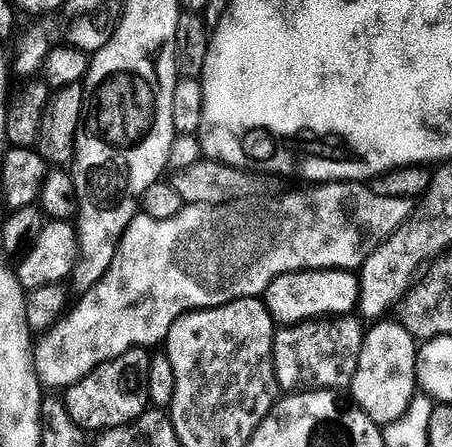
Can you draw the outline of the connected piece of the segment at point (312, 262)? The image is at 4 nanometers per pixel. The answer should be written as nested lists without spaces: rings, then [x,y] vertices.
[[[361,181],[318,183],[306,186],[304,189],[306,191],[289,191],[286,195],[274,194],[272,197],[239,199],[232,203],[186,206],[175,217],[171,217],[171,221],[155,221],[144,213],[138,214],[137,218],[131,221],[127,233],[121,238],[121,244],[115,253],[115,261],[111,261],[111,271],[106,273],[103,281],[99,281],[99,285],[92,287],[85,296],[80,298],[79,302],[81,304],[72,313],[70,319],[68,317],[62,318],[52,328],[51,334],[48,336],[48,338],[50,337],[49,344],[42,351],[40,348],[36,352],[36,374],[40,376],[42,384],[46,388],[61,387],[60,389],[68,389],[74,387],[75,384],[83,381],[83,377],[90,375],[99,365],[103,365],[107,361],[127,353],[132,347],[153,349],[156,343],[157,346],[164,344],[165,339],[169,335],[171,325],[175,325],[175,321],[179,321],[184,315],[188,315],[189,312],[206,311],[212,307],[222,307],[228,303],[234,303],[240,299],[256,299],[264,296],[265,291],[271,285],[271,281],[275,281],[287,273],[295,273],[296,271],[356,272],[367,261],[367,257],[371,257],[371,253],[375,249],[379,249],[379,245],[387,242],[396,231],[406,226],[414,218],[414,200],[375,197],[373,190]]]

